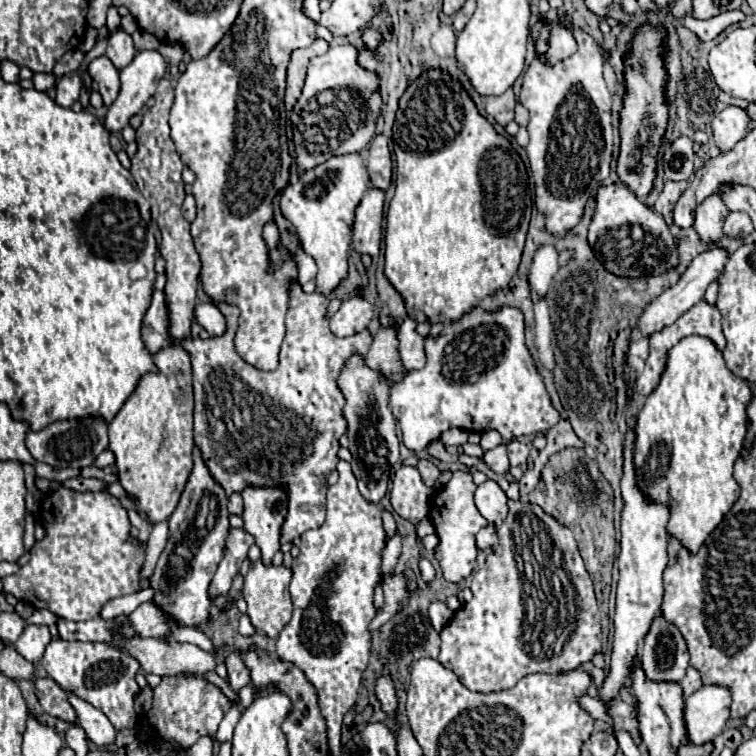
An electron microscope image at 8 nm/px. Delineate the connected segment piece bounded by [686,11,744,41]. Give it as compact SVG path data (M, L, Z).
M726 11L720 13L712 19L696 19L694 15L686 15L686 27L698 35L700 41L712 41L714 37L718 37L726 27L730 27L732 23L738 23L744 19L742 11Z

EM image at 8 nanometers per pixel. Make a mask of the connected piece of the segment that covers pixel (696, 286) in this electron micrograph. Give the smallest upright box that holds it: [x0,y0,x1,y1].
[638,245,730,337]

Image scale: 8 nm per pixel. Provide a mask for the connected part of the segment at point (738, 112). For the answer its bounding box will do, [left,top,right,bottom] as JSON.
[712,107,750,151]

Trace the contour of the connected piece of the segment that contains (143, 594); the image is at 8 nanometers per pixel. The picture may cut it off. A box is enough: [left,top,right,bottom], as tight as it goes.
[102,587,154,619]

